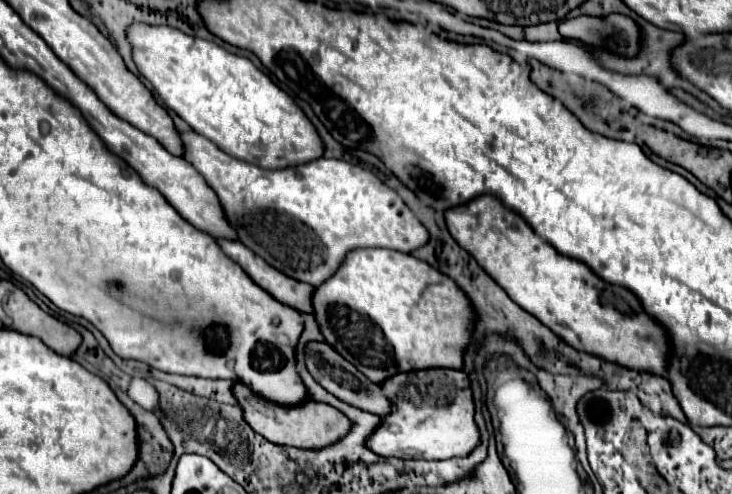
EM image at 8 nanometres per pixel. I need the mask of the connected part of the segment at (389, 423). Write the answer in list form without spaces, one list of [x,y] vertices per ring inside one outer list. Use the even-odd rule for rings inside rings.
[[[427,368],[401,372],[381,382],[385,396],[395,408],[381,418],[381,424],[367,436],[365,446],[379,456],[445,460],[469,454],[479,442],[475,426],[469,380],[461,370]],[[401,392],[401,394],[399,394]]]

